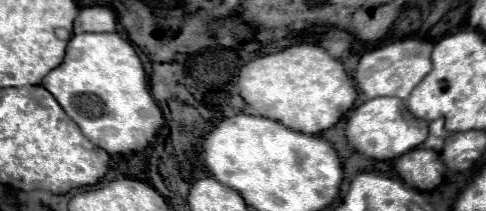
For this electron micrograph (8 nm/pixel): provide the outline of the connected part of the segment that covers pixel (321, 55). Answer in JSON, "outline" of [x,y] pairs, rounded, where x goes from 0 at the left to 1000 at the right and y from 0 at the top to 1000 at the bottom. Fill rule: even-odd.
{"outline":[[[640,204],[609,209],[521,275],[496,322],[488,417],[496,464],[533,550],[570,569],[623,635],[656,635],[689,597],[735,464],[730,398],[714,360],[704,294],[689,284],[656,209]]]}

